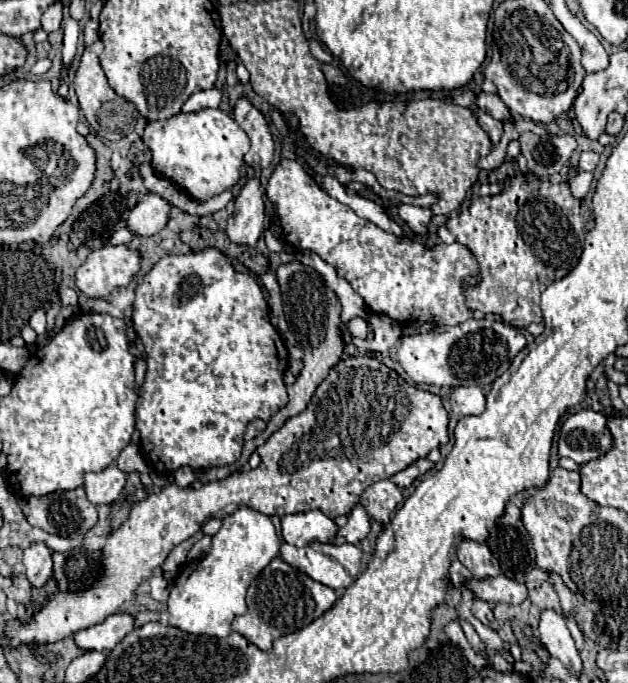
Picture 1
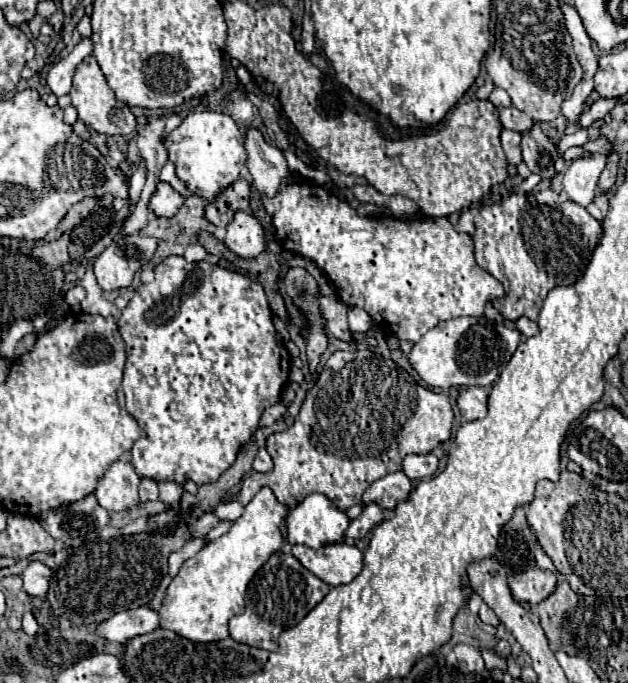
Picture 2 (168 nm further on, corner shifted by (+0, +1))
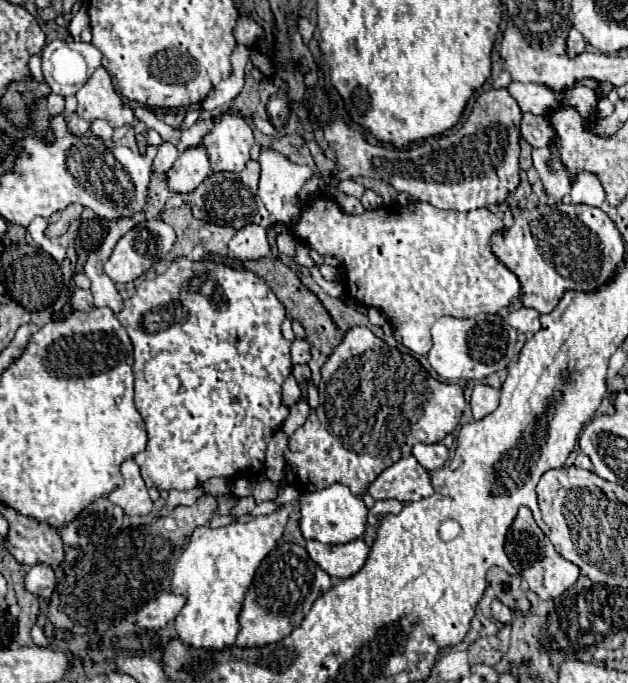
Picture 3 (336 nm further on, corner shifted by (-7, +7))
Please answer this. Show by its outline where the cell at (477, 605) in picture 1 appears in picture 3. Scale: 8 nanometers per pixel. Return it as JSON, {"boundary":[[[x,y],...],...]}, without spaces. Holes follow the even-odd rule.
{"boundary":[[[500,600],[492,602],[492,616],[494,616],[494,620],[498,620],[502,624],[512,622],[512,610],[508,606],[504,606]]]}

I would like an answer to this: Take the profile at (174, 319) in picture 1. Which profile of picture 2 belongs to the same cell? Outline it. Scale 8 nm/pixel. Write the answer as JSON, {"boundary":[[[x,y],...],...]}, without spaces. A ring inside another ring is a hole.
{"boundary":[[[169,256],[165,258],[157,268],[155,268],[155,280],[149,284],[141,284],[125,310],[121,312],[121,318],[117,320],[121,338],[125,340],[125,350],[127,350],[127,364],[125,364],[125,376],[123,376],[123,392],[127,398],[127,412],[137,420],[141,430],[145,432],[147,440],[137,440],[133,450],[131,450],[131,466],[139,474],[139,478],[151,478],[155,482],[175,482],[175,484],[185,484],[185,480],[193,480],[195,484],[203,486],[209,482],[215,482],[237,458],[239,448],[255,434],[259,428],[261,414],[269,402],[277,404],[281,400],[281,390],[289,378],[289,362],[285,356],[285,366],[281,360],[281,344],[277,344],[275,336],[275,326],[273,326],[273,314],[267,304],[265,290],[259,282],[253,282],[251,278],[225,270],[217,264],[209,262],[195,262],[189,264],[183,256]]]}

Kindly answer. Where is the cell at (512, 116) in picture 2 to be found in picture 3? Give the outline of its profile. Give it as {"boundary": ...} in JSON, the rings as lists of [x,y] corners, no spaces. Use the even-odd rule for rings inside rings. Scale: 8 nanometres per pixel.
{"boundary":[[[524,114],[520,120],[520,132],[526,142],[530,142],[534,148],[550,146],[554,142],[554,128],[546,120],[546,116],[536,114]]]}

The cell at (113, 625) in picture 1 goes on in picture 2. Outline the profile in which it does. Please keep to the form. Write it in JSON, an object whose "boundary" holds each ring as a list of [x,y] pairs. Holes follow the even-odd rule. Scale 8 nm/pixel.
{"boundary":[[[141,606],[135,610],[119,612],[107,622],[99,624],[97,634],[111,642],[129,642],[135,636],[149,634],[159,628],[159,620],[159,612],[155,612],[151,606]]]}

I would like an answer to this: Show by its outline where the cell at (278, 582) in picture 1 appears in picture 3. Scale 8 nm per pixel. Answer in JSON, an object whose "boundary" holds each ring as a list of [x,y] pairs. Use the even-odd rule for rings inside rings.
{"boundary":[[[284,542],[276,546],[256,570],[254,582],[246,594],[240,612],[240,632],[236,644],[242,648],[268,646],[284,640],[310,612],[316,598],[326,594],[332,586],[332,578],[308,556],[298,544]]]}

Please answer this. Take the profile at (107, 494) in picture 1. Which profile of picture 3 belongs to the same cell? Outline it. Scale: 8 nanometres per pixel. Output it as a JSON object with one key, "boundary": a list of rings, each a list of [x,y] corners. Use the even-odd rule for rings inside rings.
{"boundary":[[[128,458],[124,464],[122,464],[122,476],[124,476],[124,484],[114,488],[110,494],[108,494],[108,500],[116,506],[120,506],[126,514],[136,514],[136,516],[142,516],[142,514],[148,514],[152,510],[152,500],[148,496],[148,488],[140,476],[140,468],[138,464]]]}

